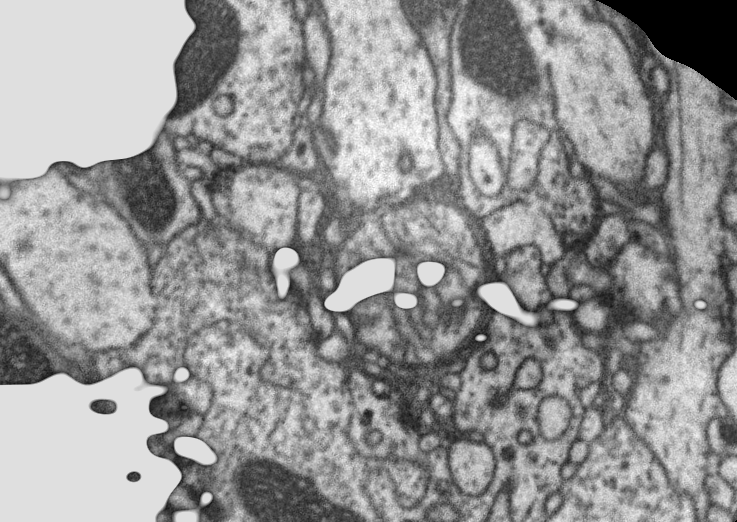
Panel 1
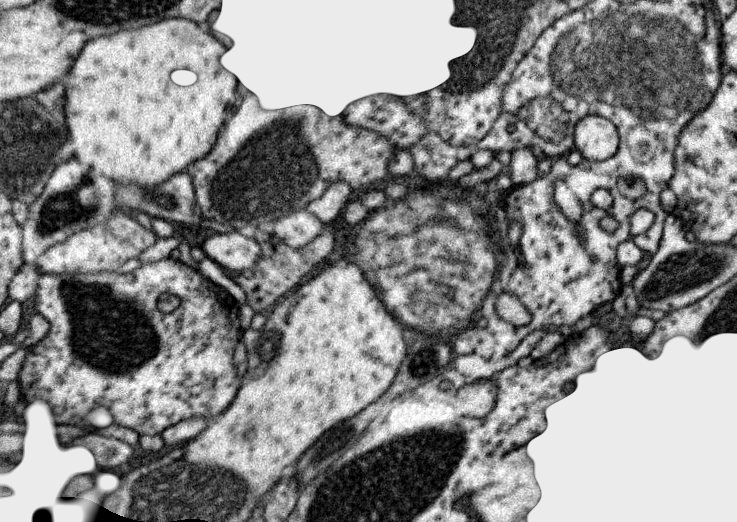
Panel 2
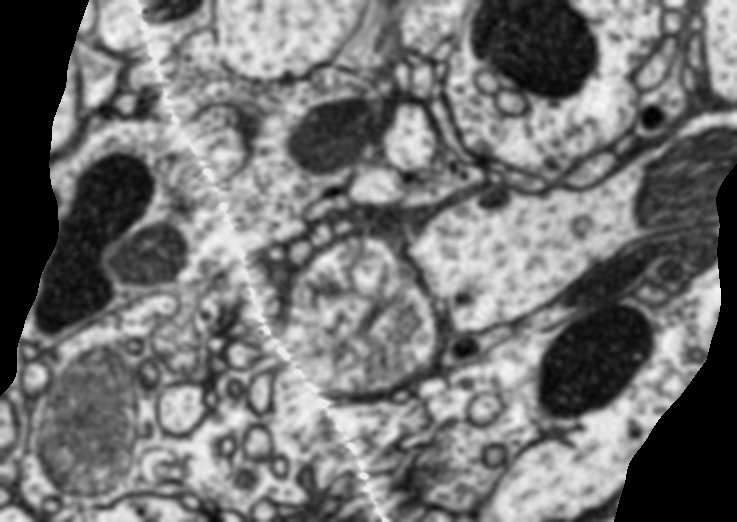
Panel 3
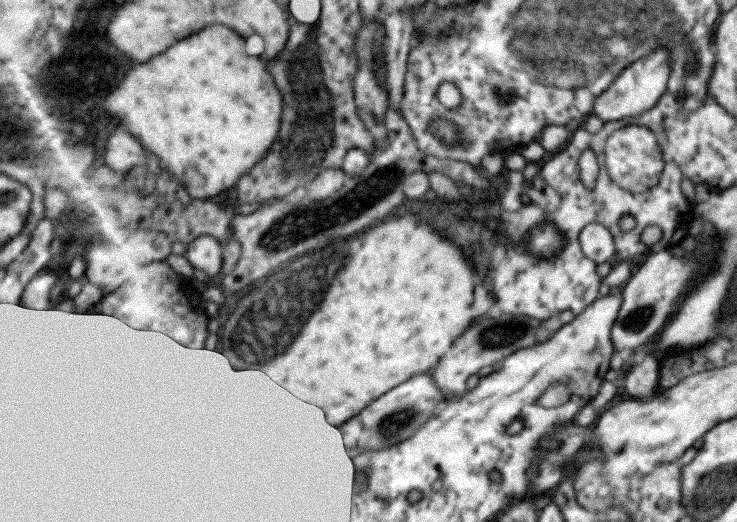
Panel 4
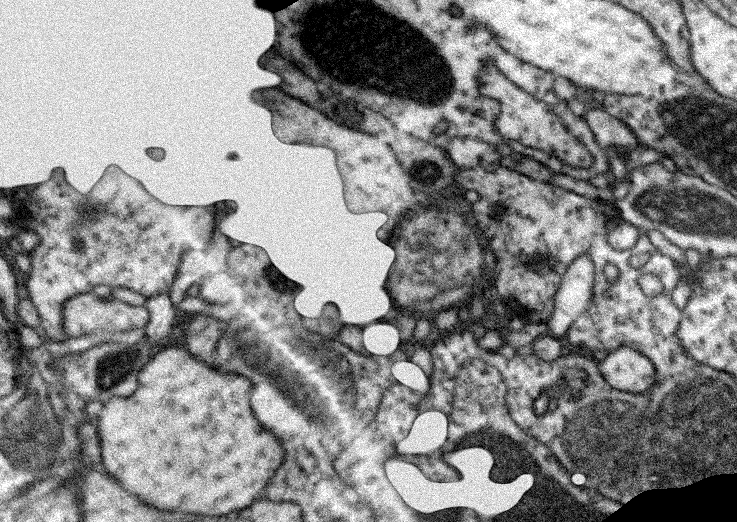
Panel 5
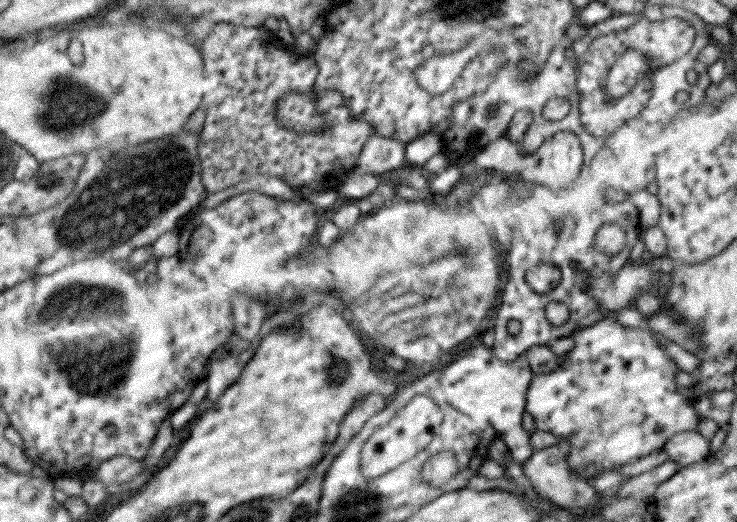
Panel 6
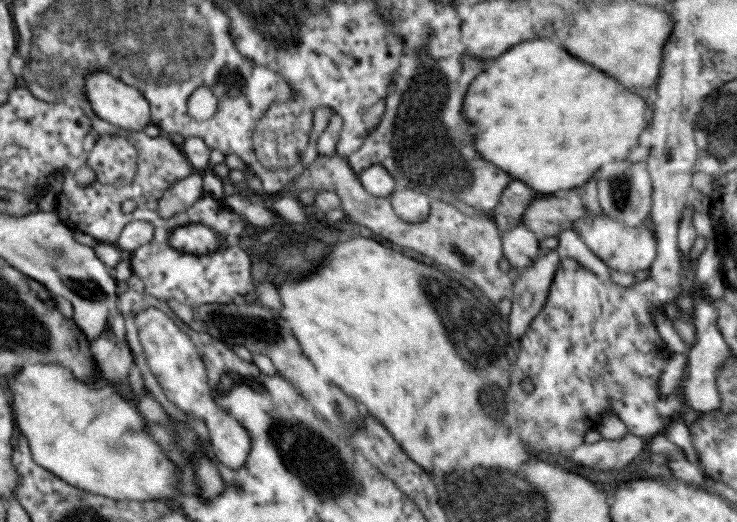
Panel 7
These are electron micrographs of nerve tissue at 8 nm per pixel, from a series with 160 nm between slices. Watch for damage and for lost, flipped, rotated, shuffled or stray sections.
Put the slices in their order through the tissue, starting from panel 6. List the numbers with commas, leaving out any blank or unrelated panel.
6, 1, 3, 2, 5, 7, 4

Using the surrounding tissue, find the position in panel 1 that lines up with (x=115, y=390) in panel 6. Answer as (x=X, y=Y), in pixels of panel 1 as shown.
(x=230, y=13)

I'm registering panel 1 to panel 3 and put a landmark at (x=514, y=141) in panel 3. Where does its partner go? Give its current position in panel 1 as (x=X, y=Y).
(x=274, y=98)

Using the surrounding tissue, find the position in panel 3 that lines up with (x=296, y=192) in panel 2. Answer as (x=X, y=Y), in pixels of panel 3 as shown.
(x=325, y=174)

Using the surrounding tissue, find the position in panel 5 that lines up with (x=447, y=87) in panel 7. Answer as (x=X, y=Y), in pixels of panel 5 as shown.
(x=312, y=444)

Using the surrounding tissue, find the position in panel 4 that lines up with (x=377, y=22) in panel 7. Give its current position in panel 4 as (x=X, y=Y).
(x=352, y=14)

